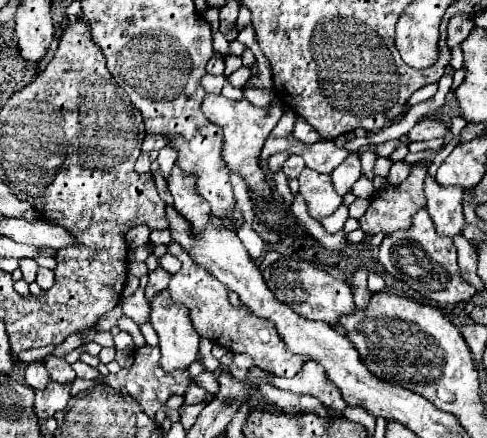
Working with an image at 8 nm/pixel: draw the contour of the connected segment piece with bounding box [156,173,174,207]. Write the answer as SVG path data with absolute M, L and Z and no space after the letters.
M156 173L156 189L158 189L164 205L166 207L174 207L174 199L172 199L172 195L170 195L170 191L168 191L168 187L166 187L166 183L164 183L164 179L162 179L160 173Z

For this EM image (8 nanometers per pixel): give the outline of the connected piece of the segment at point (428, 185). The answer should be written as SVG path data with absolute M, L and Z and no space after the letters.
M432 177L424 181L424 191L428 199L426 209L434 221L436 233L440 237L450 237L450 239L460 235L466 225L464 213L462 213L464 191L454 187L442 187Z

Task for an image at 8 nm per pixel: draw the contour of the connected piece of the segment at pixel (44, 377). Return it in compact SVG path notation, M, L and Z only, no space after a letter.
M30 363L24 373L24 381L32 389L44 389L50 383L50 375L46 373L46 367L42 363Z

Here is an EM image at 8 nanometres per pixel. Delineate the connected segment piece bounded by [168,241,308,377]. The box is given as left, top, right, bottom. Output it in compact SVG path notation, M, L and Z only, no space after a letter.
M172 241L168 245L168 253L174 255L182 263L180 271L174 273L168 283L170 299L188 309L190 321L200 337L206 337L206 339L226 347L228 351L252 355L256 367L270 371L272 375L278 375L278 377L294 377L302 369L302 365L308 361L308 357L288 351L284 345L284 339L278 335L276 327L270 321L256 317L246 307L230 305L226 299L226 287L220 281L216 281L210 273L206 273L200 265L196 265L194 259L176 241Z

